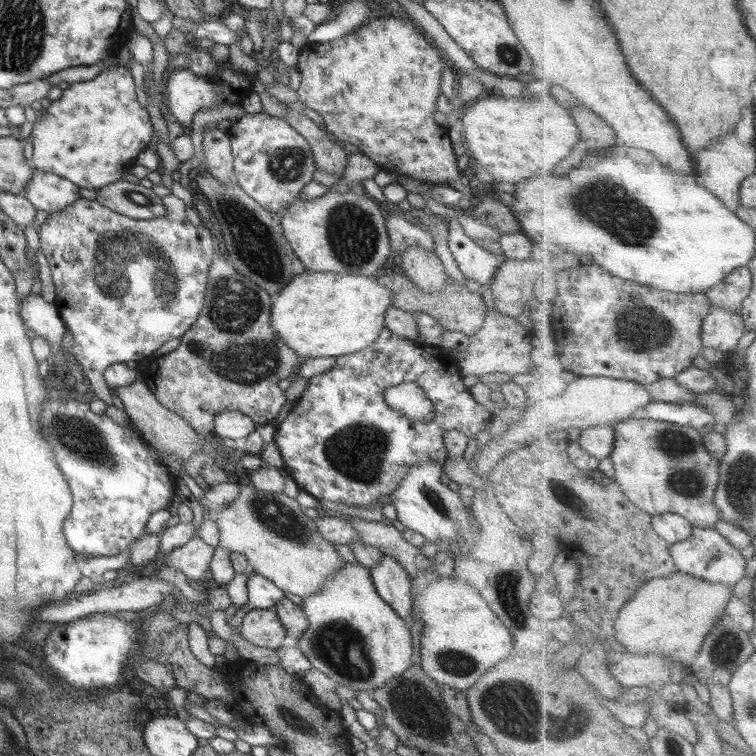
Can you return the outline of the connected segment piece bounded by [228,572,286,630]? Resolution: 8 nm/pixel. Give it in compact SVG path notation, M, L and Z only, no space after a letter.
M253 572L247 583L248 603L237 610L235 616L228 620L234 629L240 628L242 618L255 609L274 609L276 604L286 597L283 590L276 587L270 580Z

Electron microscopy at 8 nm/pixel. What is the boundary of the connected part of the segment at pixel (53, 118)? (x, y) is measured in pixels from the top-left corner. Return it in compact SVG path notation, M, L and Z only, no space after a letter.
M110 66L94 80L70 84L59 100L46 109L42 108L30 139L33 144L33 168L61 176L79 188L98 190L122 180L129 167L136 164L136 157L156 142L156 134L146 107L138 103L136 84L129 69Z

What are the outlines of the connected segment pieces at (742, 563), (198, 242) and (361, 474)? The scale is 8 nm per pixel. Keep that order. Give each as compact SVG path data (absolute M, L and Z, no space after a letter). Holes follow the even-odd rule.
M695 527L695 534L689 540L681 541L671 547L677 568L700 579L714 584L734 586L748 573L748 561L729 538L717 528Z
M170 194L163 197L164 205L166 205L166 216L158 216L158 218L152 218L151 222L147 220L136 220L123 214L118 214L110 208L100 204L96 200L86 200L80 198L75 204L64 208L64 210L58 210L58 212L52 212L45 216L44 221L40 226L39 232L39 248L46 256L49 267L51 269L52 280L55 285L55 301L53 302L66 324L67 330L72 332L72 338L74 338L74 344L70 349L71 354L78 365L82 368L82 372L88 382L91 382L91 389L97 396L97 398L104 400L104 402L110 406L113 405L113 398L110 396L110 388L107 382L104 380L103 374L108 366L112 364L120 364L131 361L140 363L147 359L151 359L155 356L156 350L170 339L181 338L196 322L198 316L202 312L204 307L204 297L206 297L206 287L208 282L208 271L210 270L210 263L214 261L217 255L216 238L210 230L206 229L203 225L192 224L188 218L186 218L186 210L188 210L188 204L184 204L180 198Z
M386 326L380 330L378 338L366 346L360 352L356 352L350 355L336 357L336 364L324 372L324 374L318 374L318 376L312 376L308 381L308 386L301 394L300 398L295 400L294 406L288 416L279 424L275 430L273 440L276 443L278 450L283 458L284 469L295 480L297 486L308 492L317 498L319 501L328 500L328 502L342 502L342 504L348 504L348 506L370 506L374 502L378 502L380 498L384 496L389 497L392 491L396 490L396 485L404 479L404 475L408 472L408 468L422 462L432 459L434 461L444 461L448 459L448 452L443 442L443 434L447 430L459 430L464 432L468 438L476 438L476 434L481 430L488 428L488 424L492 418L492 414L480 402L476 402L472 393L462 383L463 377L459 371L458 363L453 360L441 346L433 346L428 344L420 344L417 341L406 340L406 338L400 338L398 334L394 334L392 330L388 330ZM403 382L413 382L422 387L426 391L428 398L434 403L434 411L436 416L432 420L426 420L426 422L418 422L414 418L408 418L404 416L402 412L390 408L384 398L384 391L392 386L398 386Z

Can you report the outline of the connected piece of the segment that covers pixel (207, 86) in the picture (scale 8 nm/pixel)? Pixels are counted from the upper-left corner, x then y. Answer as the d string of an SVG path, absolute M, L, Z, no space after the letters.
M169 69L165 76L165 102L172 119L172 126L197 127L195 117L202 107L217 101L213 85L204 77L185 69Z

